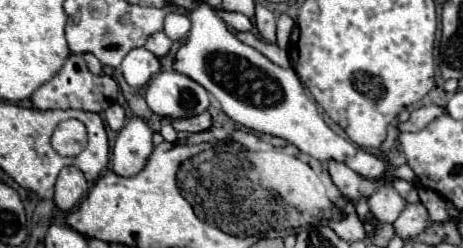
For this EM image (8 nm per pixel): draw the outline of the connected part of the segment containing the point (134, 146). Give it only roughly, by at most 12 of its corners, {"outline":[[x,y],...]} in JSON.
{"outline":[[132,117],[112,149],[114,173],[136,175],[152,149],[152,129]]}

